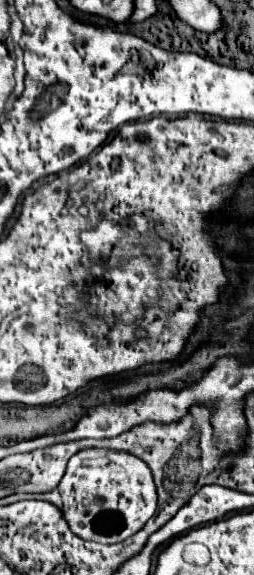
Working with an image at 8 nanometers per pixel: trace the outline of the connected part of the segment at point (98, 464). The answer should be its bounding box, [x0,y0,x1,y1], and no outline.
[31,448,157,544]

